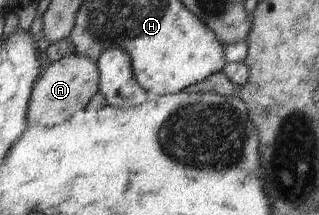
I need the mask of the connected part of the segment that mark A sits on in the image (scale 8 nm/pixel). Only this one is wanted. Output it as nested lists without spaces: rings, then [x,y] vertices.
[[[80,54],[67,55],[53,61],[45,73],[37,78],[32,88],[27,112],[27,128],[37,126],[52,127],[69,120],[76,112],[86,108],[87,103],[98,93],[99,75],[97,63]]]

